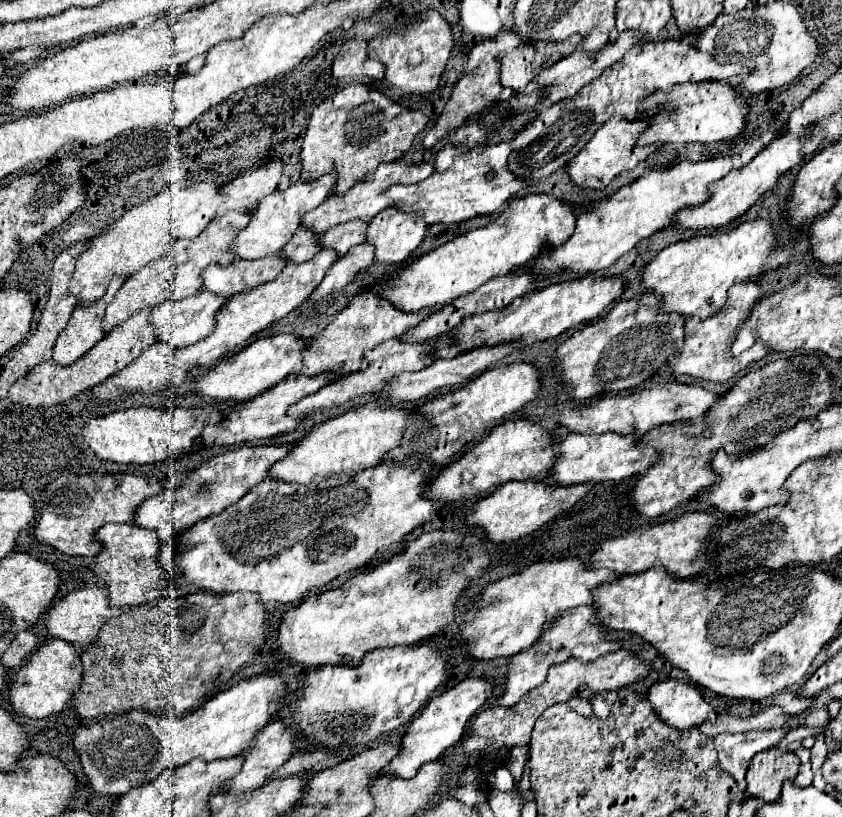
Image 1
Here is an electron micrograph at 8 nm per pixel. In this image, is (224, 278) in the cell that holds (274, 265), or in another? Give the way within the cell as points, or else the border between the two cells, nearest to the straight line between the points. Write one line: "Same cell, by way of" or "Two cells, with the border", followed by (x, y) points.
Same cell, by way of (248, 265)

